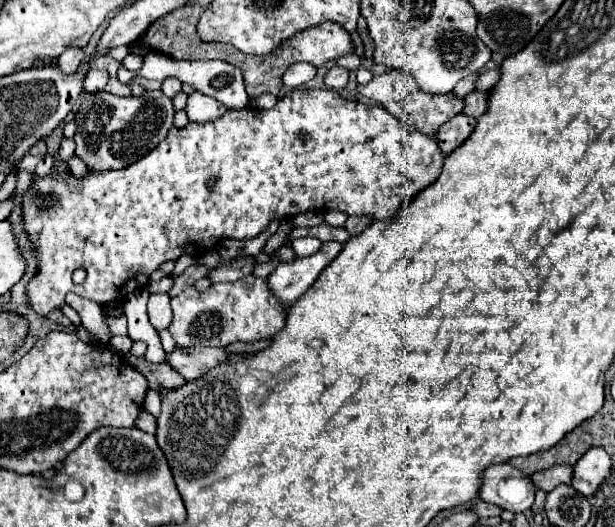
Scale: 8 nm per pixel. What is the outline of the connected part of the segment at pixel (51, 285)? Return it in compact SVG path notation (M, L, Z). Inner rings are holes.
M291 89L283 99L279 99L275 103L273 109L263 111L263 109L245 107L241 111L227 111L225 115L221 115L213 121L203 121L203 123L189 121L187 127L183 127L183 129L173 127L167 133L167 137L151 153L147 153L143 159L135 161L133 165L129 165L125 169L117 169L117 171L93 171L93 169L89 169L85 177L75 177L73 173L51 173L47 177L33 179L31 187L23 193L23 201L21 201L23 227L25 227L25 233L31 241L33 251L37 255L37 273L27 283L27 303L39 317L47 317L47 313L51 313L55 309L61 311L67 305L65 295L69 291L77 293L79 297L91 299L101 307L121 305L129 295L137 293L137 289L147 287L149 275L159 271L163 263L177 261L179 255L197 257L197 255L209 253L225 239L239 239L239 241L255 239L257 235L267 231L267 227L273 221L281 223L281 221L293 219L297 213L339 209L347 215L373 215L375 219L389 219L395 215L395 211L399 209L401 203L409 201L415 193L419 193L421 189L425 189L427 185L431 185L439 177L441 165L443 165L443 155L439 153L433 137L421 135L417 129L401 125L401 121L397 121L383 107L347 101L333 89ZM77 267L83 267L87 271L87 279L81 285L71 283L71 273Z

